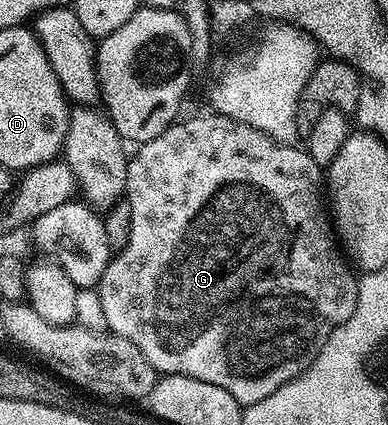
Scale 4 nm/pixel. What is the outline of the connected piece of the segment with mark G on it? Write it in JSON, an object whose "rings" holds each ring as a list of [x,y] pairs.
{"rings":[[[216,112],[208,113],[203,115],[202,118],[189,118],[186,122],[178,120],[173,125],[168,126],[163,132],[159,132],[159,136],[155,136],[155,140],[142,142],[134,149],[137,150],[134,154],[132,151],[129,158],[129,167],[127,168],[127,184],[125,185],[124,197],[124,201],[131,204],[131,236],[127,240],[125,247],[116,251],[110,257],[107,268],[103,272],[96,289],[99,292],[99,300],[103,300],[103,314],[108,333],[123,336],[123,340],[131,340],[131,344],[135,344],[135,348],[139,348],[139,352],[143,352],[143,356],[147,356],[147,360],[157,369],[158,375],[182,374],[183,376],[191,376],[195,380],[203,380],[207,384],[215,384],[219,388],[227,388],[227,392],[231,392],[231,396],[235,396],[237,403],[244,408],[255,404],[259,400],[267,400],[267,396],[271,396],[271,392],[283,388],[283,384],[287,384],[292,378],[297,378],[313,363],[315,356],[323,348],[327,336],[331,336],[331,332],[335,332],[335,328],[339,328],[339,324],[346,322],[351,316],[351,312],[355,312],[359,278],[351,269],[350,263],[347,261],[338,239],[335,237],[335,227],[330,215],[327,213],[326,199],[325,202],[321,199],[321,190],[323,194],[323,167],[315,164],[315,160],[311,160],[308,150],[297,144],[276,142],[271,136],[264,134],[263,131],[251,128],[239,120],[231,120],[227,116]]]}

